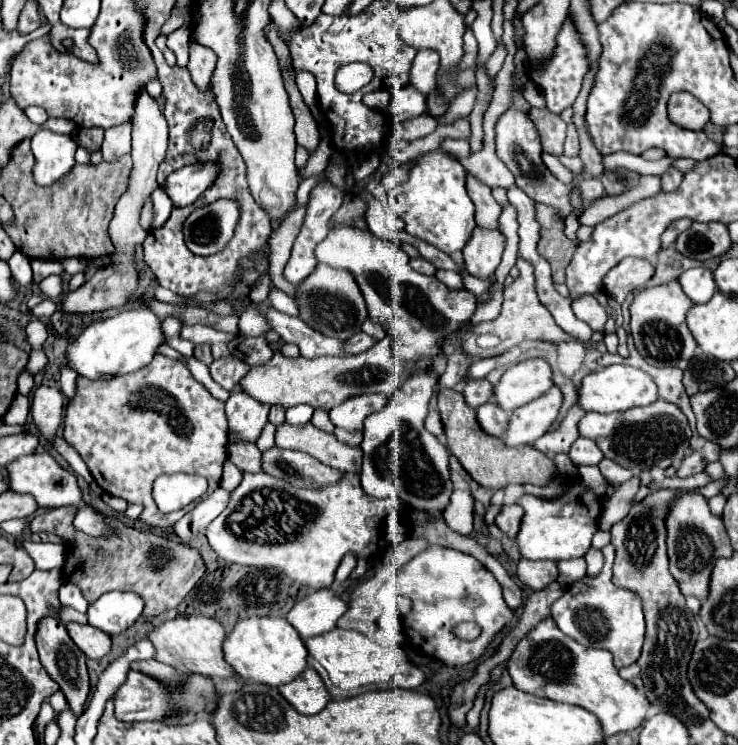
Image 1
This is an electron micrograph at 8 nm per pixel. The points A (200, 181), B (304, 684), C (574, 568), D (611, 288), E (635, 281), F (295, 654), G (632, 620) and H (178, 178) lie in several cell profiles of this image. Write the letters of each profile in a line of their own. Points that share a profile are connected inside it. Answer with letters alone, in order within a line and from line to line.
A H
B
C
D E
F
G

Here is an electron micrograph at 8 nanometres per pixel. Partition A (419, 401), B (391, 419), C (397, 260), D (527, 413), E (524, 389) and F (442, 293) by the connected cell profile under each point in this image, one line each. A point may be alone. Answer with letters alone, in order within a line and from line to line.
A B
C F
D
E

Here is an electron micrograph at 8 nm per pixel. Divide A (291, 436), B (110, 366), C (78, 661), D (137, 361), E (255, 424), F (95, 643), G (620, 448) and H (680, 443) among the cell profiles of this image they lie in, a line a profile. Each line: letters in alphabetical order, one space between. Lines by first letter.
A
B D
C
E
F
G H

